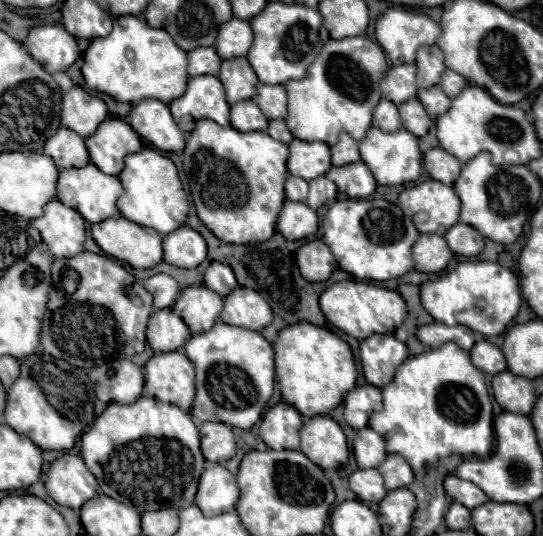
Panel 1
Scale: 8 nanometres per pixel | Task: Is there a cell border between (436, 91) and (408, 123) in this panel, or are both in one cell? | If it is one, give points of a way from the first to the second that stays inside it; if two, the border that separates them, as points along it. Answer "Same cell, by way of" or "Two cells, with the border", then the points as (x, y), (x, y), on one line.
Two cells, with the border (417, 99), (419, 99), (419, 101), (422, 101), (423, 107), (426, 109), (426, 112), (429, 114), (429, 117), (435, 121)

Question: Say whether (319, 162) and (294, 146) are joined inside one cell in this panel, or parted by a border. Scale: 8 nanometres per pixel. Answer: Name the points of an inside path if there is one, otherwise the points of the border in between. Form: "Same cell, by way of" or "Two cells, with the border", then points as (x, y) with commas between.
Same cell, by way of (312, 166)

